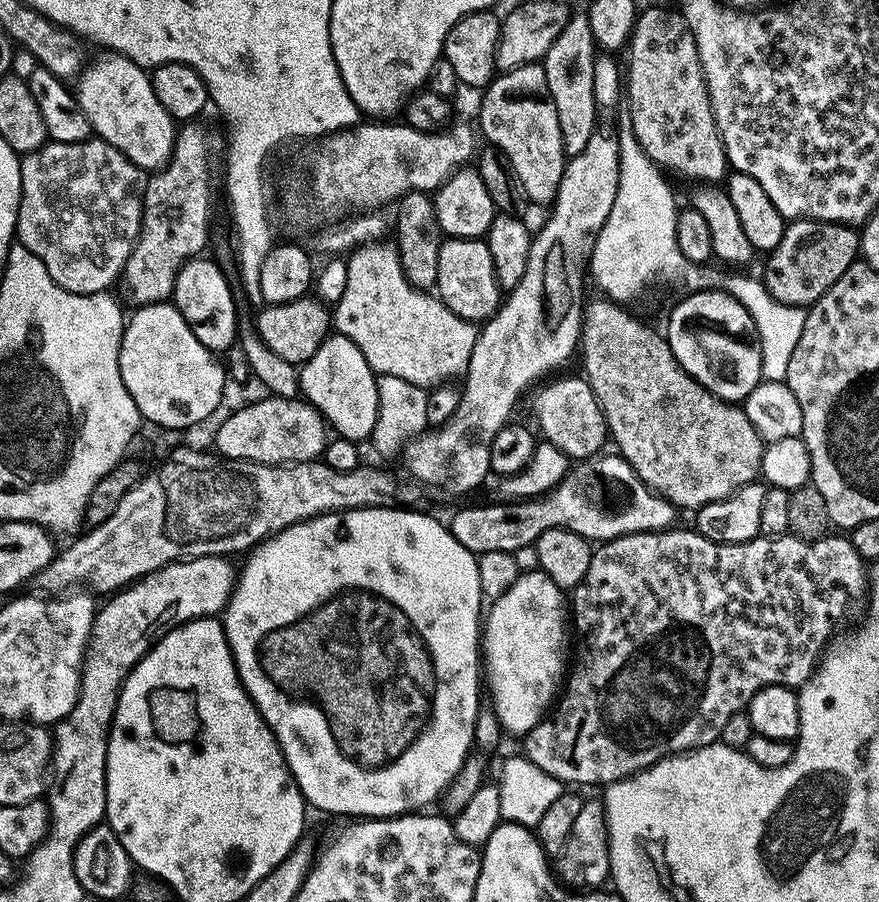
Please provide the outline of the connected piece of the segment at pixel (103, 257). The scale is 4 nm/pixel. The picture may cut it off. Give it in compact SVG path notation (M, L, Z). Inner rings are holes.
M104 140L48 143L22 161L23 198L17 241L42 259L50 278L70 294L103 295L123 277L144 220L147 173Z

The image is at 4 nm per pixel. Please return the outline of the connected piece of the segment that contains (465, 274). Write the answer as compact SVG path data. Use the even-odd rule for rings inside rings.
M445 239L442 252L438 254L438 282L435 291L438 298L451 312L456 312L458 318L469 320L471 324L480 326L492 319L500 311L502 289L496 273L496 259L492 257L492 244L487 239L482 240L453 240ZM488 300L488 308L480 308Z

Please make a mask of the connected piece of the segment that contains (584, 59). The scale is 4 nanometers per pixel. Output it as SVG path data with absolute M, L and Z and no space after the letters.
M576 14L573 15L566 28L562 30L558 42L554 42L550 54L542 62L546 70L546 78L550 82L550 94L554 98L554 106L558 106L558 122L562 126L564 154L568 158L582 154L582 150L586 150L586 145L590 143L590 138L594 138L594 134L598 131L598 124L596 124L598 109L594 88L594 66L597 57L598 47L595 36L592 34L589 17L584 14L582 16Z

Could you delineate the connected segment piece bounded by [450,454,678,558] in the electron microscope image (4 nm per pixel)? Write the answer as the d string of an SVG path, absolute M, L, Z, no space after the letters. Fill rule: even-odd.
M601 454L591 460L577 463L569 471L567 478L553 492L543 498L525 502L500 503L504 504L480 504L477 508L464 508L453 518L452 524L450 523L450 531L454 534L454 538L458 538L458 542L462 542L462 546L466 546L466 550L473 552L477 558L486 554L521 552L523 548L535 546L542 538L542 534L555 528L570 530L581 536L583 540L599 546L623 536L637 536L647 532L667 532L677 527L678 509L676 505L668 501L665 496L660 496L651 488L647 488L642 482L642 478L638 478L638 474L630 466L630 462L626 462L624 457L619 454L613 454L613 456Z

